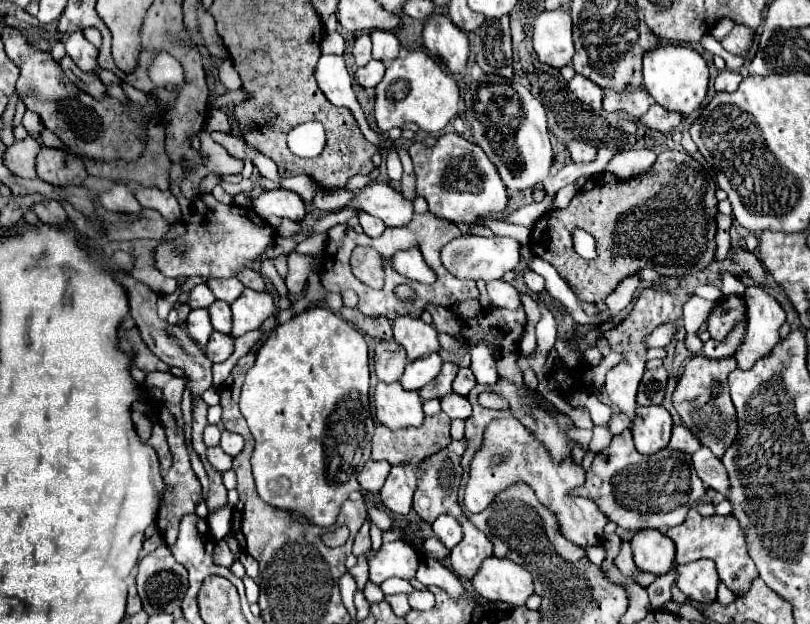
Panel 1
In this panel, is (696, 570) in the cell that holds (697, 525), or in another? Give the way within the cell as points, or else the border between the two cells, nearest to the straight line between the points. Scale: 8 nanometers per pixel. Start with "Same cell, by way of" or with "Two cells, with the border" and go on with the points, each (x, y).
Two cells, with the border (676, 564), (682, 565), (691, 561), (697, 561), (697, 559), (711, 559), (716, 565), (721, 583)

